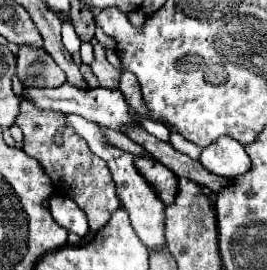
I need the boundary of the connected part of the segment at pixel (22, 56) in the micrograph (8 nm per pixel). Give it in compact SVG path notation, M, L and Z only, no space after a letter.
M21 46L17 54L17 76L23 88L55 88L65 82L63 70L45 50Z

